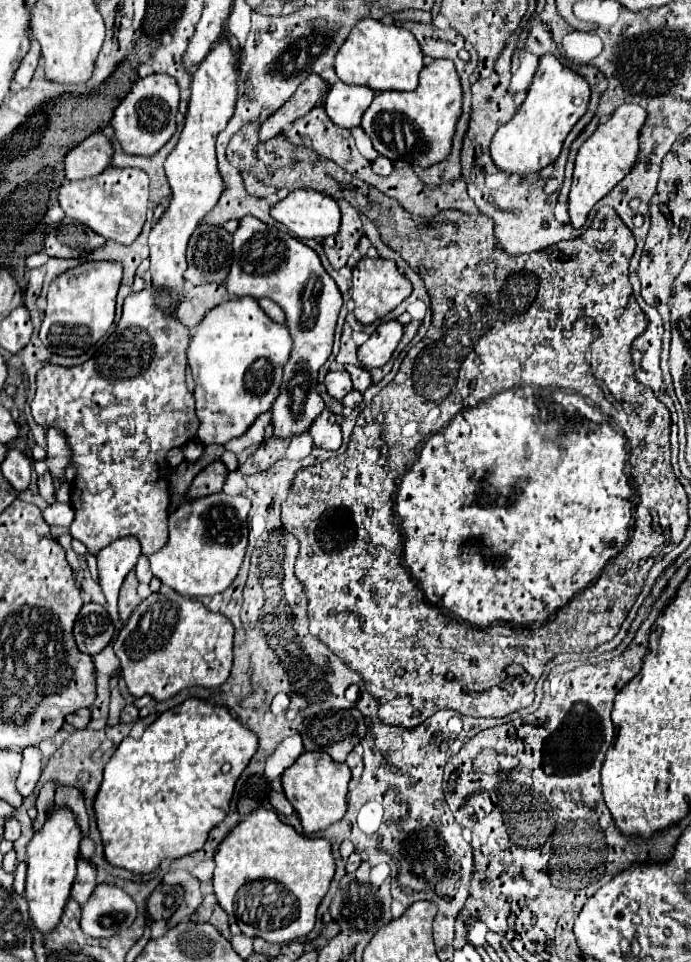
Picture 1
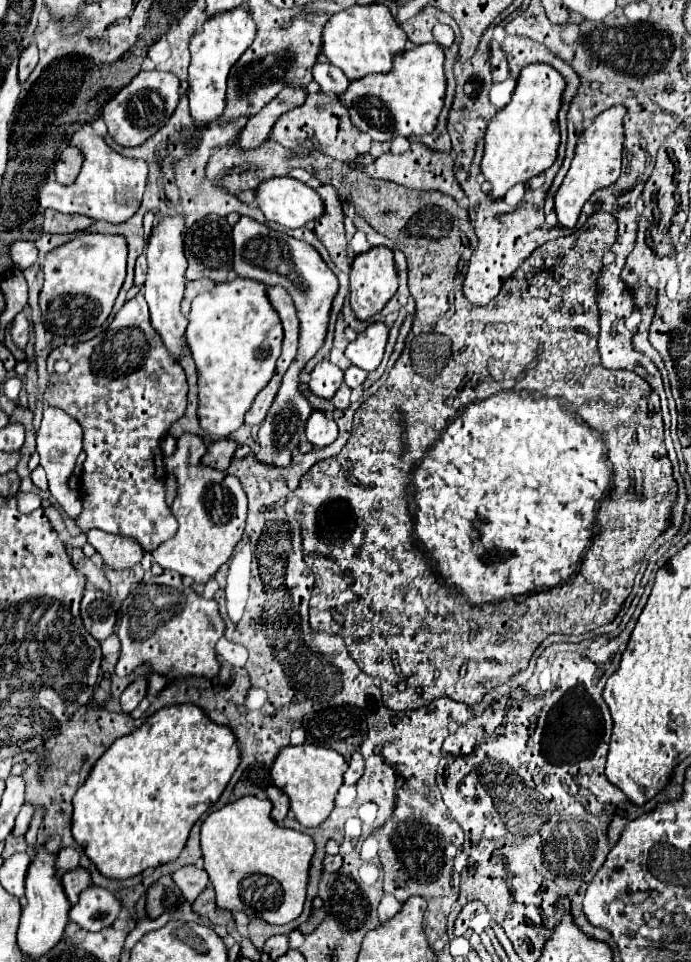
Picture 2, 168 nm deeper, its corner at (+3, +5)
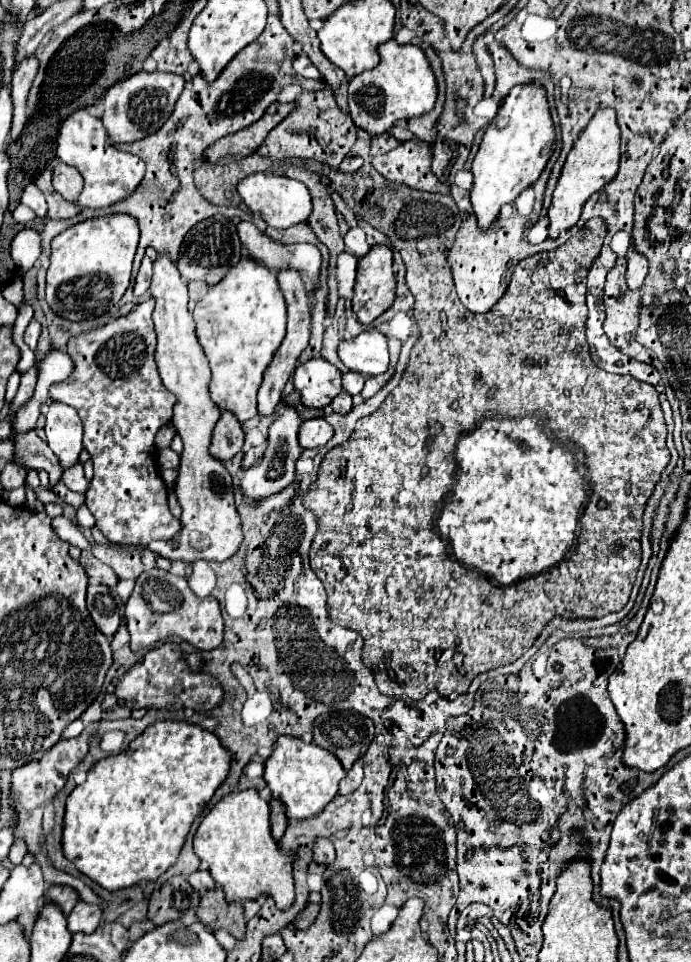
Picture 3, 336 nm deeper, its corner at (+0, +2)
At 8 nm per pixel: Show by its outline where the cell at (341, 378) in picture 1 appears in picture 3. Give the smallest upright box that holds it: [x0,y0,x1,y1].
[292,359,342,409]

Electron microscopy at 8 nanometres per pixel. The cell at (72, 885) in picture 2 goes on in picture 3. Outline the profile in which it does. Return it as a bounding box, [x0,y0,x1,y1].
[46,885,80,915]

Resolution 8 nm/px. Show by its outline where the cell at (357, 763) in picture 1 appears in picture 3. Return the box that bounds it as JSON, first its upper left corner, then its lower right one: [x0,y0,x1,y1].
[340,759,362,795]

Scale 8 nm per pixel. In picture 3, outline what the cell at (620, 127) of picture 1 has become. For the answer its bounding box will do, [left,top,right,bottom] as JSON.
[548,107,620,239]

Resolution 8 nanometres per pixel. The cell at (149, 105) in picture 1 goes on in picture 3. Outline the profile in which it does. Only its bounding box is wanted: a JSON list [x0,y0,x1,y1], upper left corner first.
[102,71,184,143]

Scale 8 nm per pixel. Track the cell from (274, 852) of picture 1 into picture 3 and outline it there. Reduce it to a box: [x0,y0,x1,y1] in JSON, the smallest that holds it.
[194,789,296,911]

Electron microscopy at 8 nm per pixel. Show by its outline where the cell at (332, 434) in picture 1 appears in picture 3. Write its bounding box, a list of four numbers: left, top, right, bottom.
[298,417,334,449]

